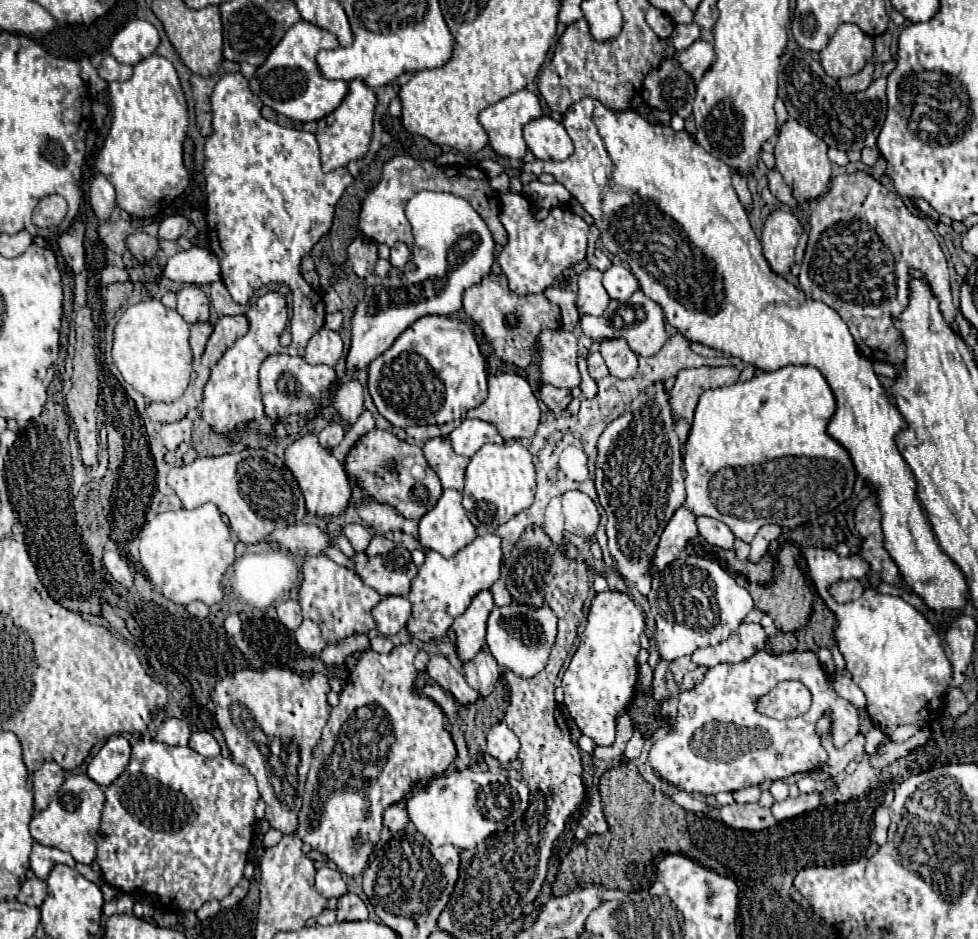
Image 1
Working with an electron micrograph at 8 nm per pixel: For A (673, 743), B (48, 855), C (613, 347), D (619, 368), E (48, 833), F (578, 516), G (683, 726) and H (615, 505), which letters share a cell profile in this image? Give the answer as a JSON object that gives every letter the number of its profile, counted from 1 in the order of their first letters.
{"A":1,"B":2,"C":3,"D":3,"E":4,"F":5,"G":1,"H":6}

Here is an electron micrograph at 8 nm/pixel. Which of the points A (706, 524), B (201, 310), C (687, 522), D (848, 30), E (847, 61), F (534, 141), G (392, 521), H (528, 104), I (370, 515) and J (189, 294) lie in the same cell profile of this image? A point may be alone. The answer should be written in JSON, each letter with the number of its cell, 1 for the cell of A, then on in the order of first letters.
{"A":1,"B":2,"C":3,"D":4,"E":4,"F":5,"G":6,"H":7,"I":6,"J":2}

